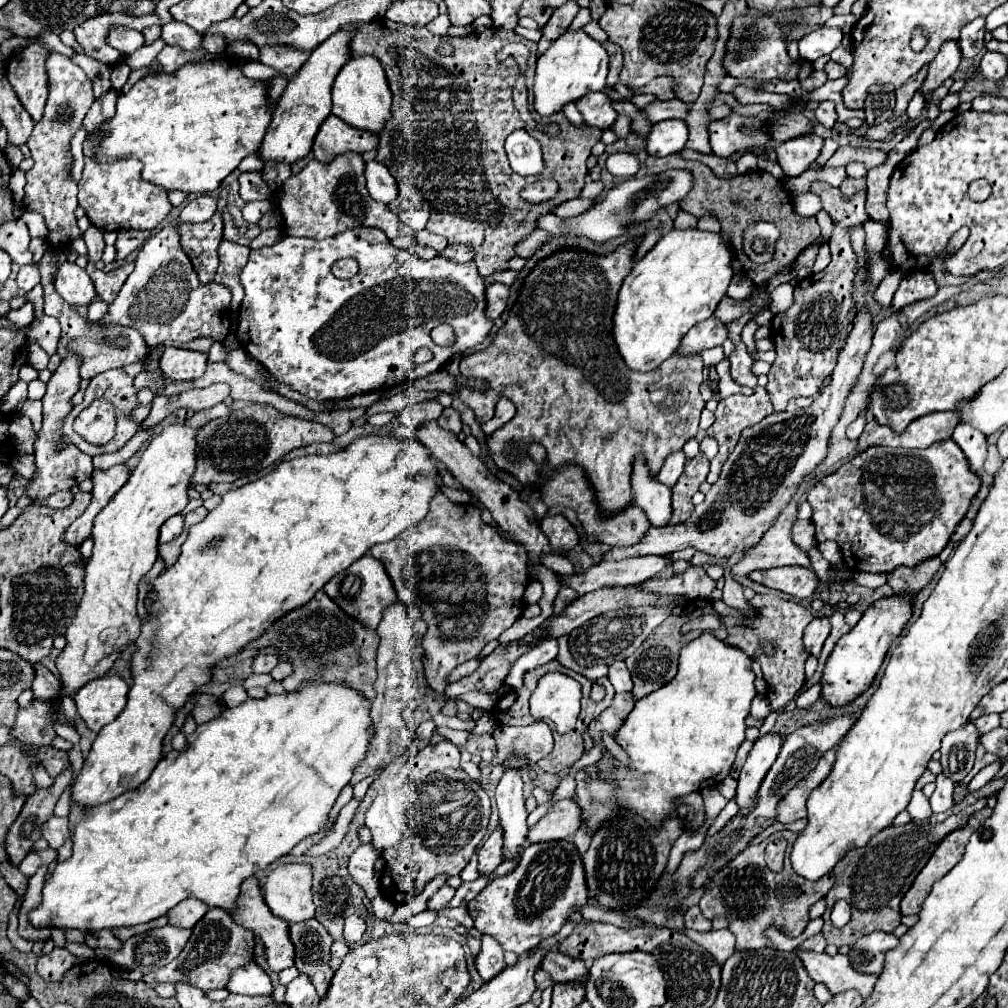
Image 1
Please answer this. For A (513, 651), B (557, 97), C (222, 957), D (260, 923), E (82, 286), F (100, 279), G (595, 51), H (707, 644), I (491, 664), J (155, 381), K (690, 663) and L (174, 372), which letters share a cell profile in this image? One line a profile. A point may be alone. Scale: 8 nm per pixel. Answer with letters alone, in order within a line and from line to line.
A I
B G
C
D
E
F
H K
J
L

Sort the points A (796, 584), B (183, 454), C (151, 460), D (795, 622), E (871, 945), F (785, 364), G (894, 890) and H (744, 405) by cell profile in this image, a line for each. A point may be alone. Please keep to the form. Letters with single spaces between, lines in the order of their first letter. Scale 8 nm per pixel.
A
B C
D
E
F
G
H

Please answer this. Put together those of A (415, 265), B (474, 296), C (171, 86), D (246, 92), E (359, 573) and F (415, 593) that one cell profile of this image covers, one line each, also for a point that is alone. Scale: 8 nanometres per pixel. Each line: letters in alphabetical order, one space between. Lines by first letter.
A B
C D
E
F

